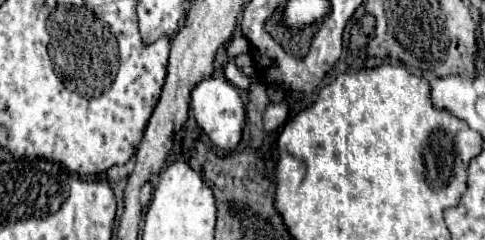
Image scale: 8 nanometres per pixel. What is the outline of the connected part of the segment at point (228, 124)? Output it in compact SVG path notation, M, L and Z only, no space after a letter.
M206 78L192 90L192 112L198 126L208 134L212 144L220 150L234 150L242 140L242 130L246 124L244 102L234 84L224 78Z

